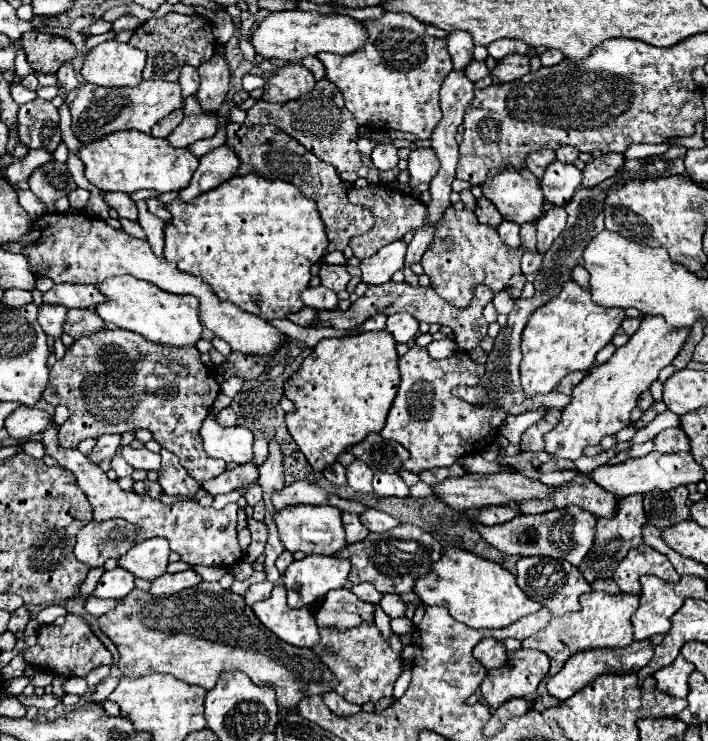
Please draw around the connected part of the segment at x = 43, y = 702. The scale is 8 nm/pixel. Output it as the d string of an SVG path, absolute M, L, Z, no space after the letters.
M19 694L17 698L19 698L25 706L37 706L37 708L41 708L41 710L51 710L51 708L55 708L55 706L61 702L61 698L55 696L55 694L43 694L43 696L33 694L31 698L23 698L23 694Z

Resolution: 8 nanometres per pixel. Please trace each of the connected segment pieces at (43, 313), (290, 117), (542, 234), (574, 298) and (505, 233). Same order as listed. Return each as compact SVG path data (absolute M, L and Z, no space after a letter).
M41 304L39 314L37 314L37 322L39 322L39 326L43 328L45 334L49 334L53 338L59 338L63 334L65 312L67 312L67 308L63 308L63 306Z
M323 78L321 82L315 84L317 88L311 90L311 94L301 96L299 102L287 102L287 104L269 104L265 100L257 100L249 110L245 118L245 126L255 126L255 124L275 124L277 128L287 130L293 138L297 138L309 152L313 152L319 160L333 164L335 170L341 172L357 172L361 178L365 178L369 184L379 184L379 172L377 168L369 170L363 168L361 164L361 152L357 150L357 122L351 116L351 112L343 104L341 92L327 80Z
M559 206L547 210L539 220L537 220L537 250L543 252L551 246L551 242L561 234L567 222L567 212Z
M569 280L561 292L531 314L521 338L521 386L527 396L553 392L561 378L573 370L589 370L595 354L611 342L625 314L621 308L603 308L591 300L577 282Z
M503 222L499 228L497 228L503 244L507 244L509 248L519 248L519 226L517 224L511 224L511 222Z

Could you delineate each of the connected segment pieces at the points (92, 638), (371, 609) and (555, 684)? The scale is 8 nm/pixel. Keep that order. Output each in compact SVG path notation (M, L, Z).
M67 614L63 626L43 626L37 634L39 642L33 648L23 648L25 660L31 664L37 664L47 670L55 670L65 676L87 676L93 668L111 664L111 652L103 646L103 642L95 636L95 632L89 628L89 624L77 616L77 614Z
M341 588L335 592L327 592L323 604L315 612L315 620L319 628L355 628L361 622L373 624L375 622L375 608L377 604L365 602L357 598L351 590Z
M649 640L643 642L633 642L627 648L605 648L605 650L587 650L587 652L577 652L575 656L571 656L565 666L547 682L547 690L553 698L557 698L559 702L571 698L573 694L577 694L581 688L585 688L589 682L593 682L597 676L603 674L627 674L627 672L639 672L653 656L653 644Z

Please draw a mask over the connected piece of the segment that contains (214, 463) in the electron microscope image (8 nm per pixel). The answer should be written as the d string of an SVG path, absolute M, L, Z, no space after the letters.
M103 328L89 336L77 338L67 348L65 356L53 364L43 398L53 406L65 404L71 412L69 420L59 428L61 448L77 448L77 444L85 438L99 438L103 434L123 434L135 428L149 428L153 432L153 438L181 460L189 476L195 478L199 484L205 484L227 468L223 460L215 460L205 454L199 436L201 422L209 414L209 408L215 402L217 394L219 384L203 366L197 348L159 348L157 344L143 340L143 336L139 334L121 328Z

